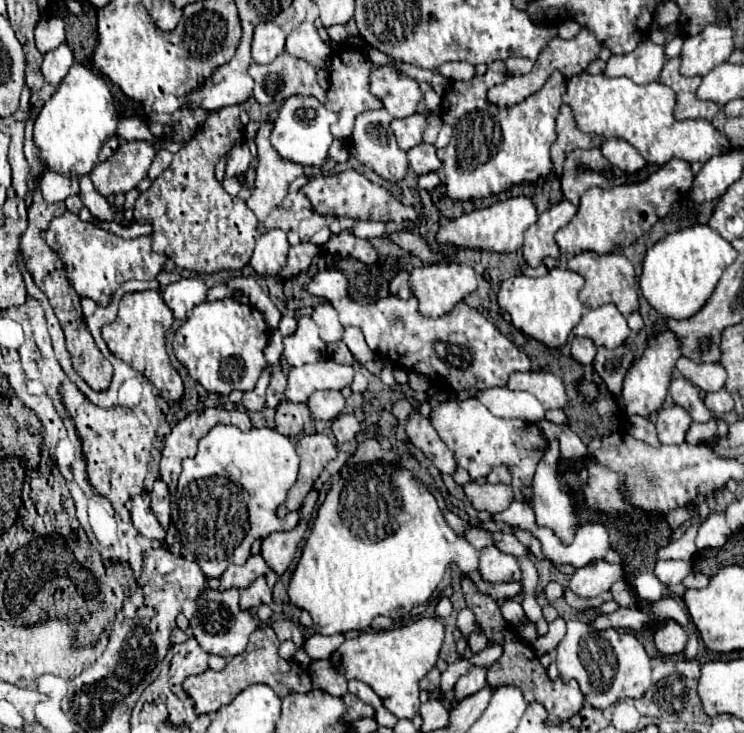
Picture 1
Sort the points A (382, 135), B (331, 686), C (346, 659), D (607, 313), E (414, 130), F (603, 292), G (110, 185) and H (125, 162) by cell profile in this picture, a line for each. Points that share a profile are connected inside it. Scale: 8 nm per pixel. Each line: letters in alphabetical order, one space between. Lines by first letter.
A
B
C
D
E
F
G H

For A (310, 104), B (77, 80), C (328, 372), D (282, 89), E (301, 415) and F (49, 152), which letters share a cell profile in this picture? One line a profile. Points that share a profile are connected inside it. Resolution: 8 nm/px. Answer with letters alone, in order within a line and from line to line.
A
B F
C
D
E

